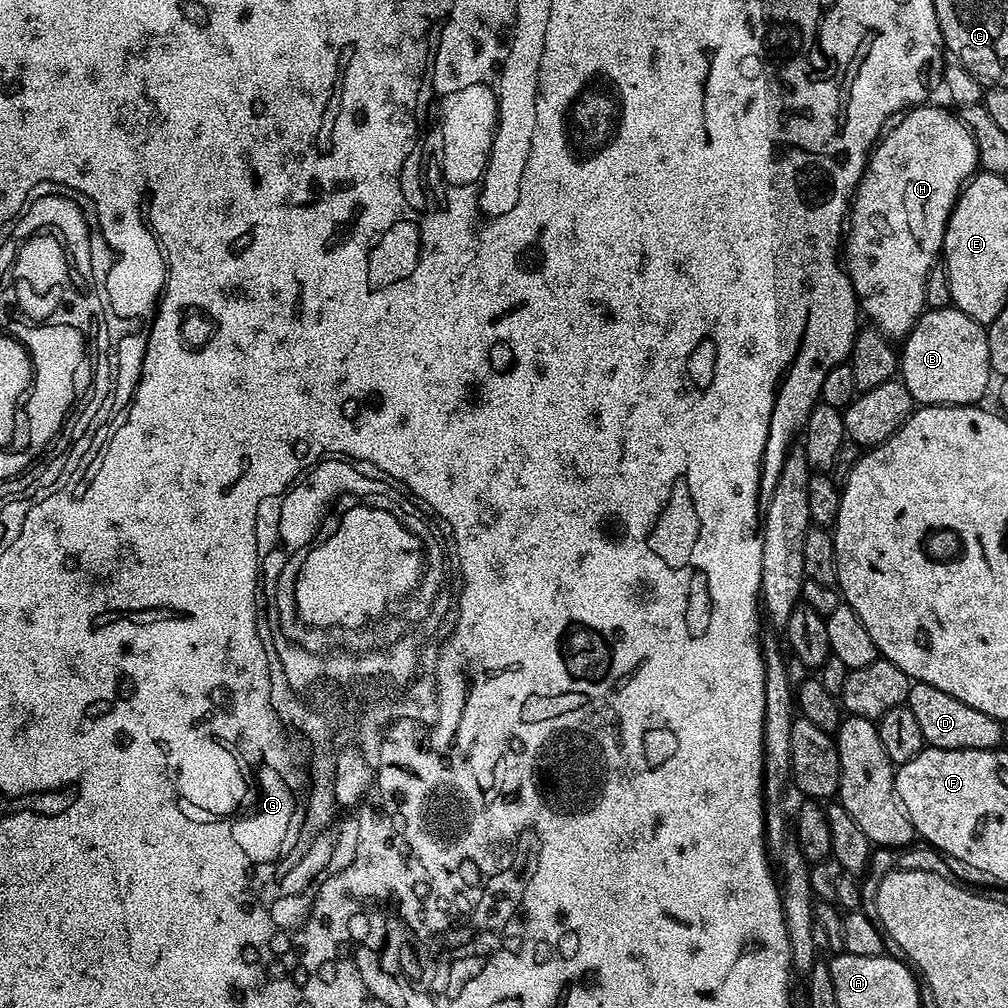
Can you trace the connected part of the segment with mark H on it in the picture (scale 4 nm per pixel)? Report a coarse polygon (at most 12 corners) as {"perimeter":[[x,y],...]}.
{"perimeter":[[917,106],[850,205],[846,271],[889,338],[925,312],[972,132]]}

